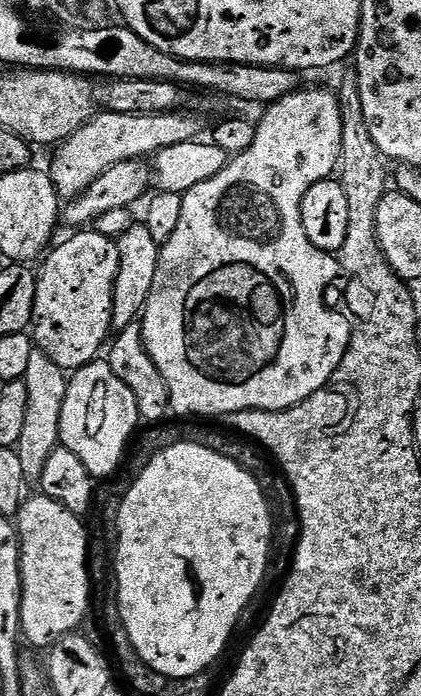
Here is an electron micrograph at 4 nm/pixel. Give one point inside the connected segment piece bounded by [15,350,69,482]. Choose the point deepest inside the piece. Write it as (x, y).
(47, 383)

